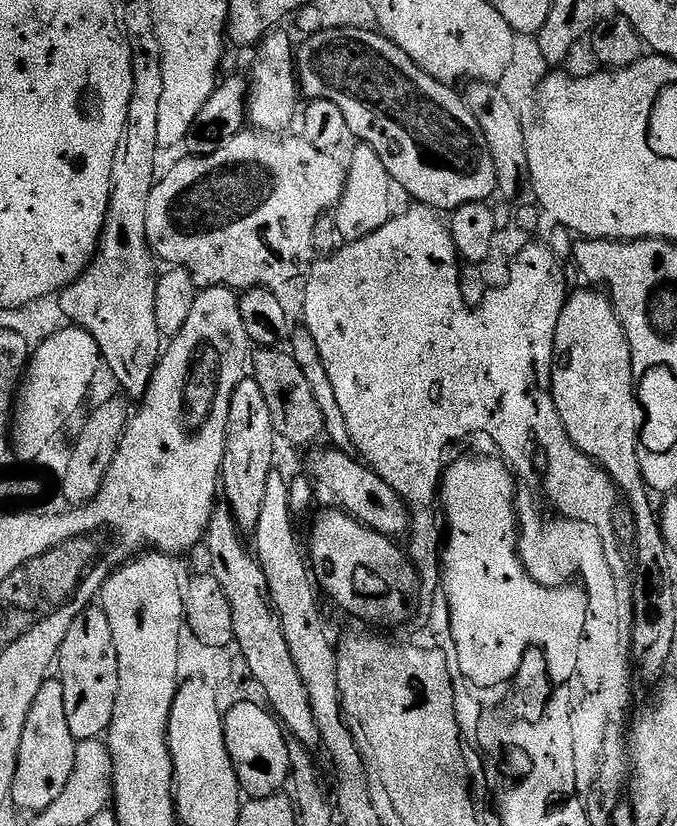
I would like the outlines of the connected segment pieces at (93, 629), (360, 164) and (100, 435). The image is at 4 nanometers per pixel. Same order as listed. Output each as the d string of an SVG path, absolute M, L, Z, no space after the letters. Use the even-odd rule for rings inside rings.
M86 607L74 618L60 647L59 668L58 678L64 687L66 722L70 722L70 734L77 741L103 737L114 718L114 698L118 698L118 654L114 650L114 634L110 634L110 621L103 608Z
M369 144L356 146L352 152L352 161L347 161L346 164L344 193L334 209L341 241L361 240L382 230L382 226L386 226L386 222L394 215L392 191L394 191L392 176L386 170L386 166L382 166L382 158L378 158L378 154Z
M108 400L105 404L98 405L89 414L80 437L77 440L75 438L71 445L70 462L62 468L64 481L60 484L65 498L70 502L69 505L89 504L98 494L98 490L102 490L102 482L114 462L114 454L120 448L120 440L130 419L130 408L128 412L127 406L123 404L125 401L120 400Z

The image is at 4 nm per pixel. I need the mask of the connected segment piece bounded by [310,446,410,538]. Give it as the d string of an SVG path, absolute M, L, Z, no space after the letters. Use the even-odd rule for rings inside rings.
M327 446L312 456L312 472L310 476L317 485L320 484L333 496L335 503L348 515L362 522L370 530L383 536L400 538L410 528L408 504L394 490L394 486L386 486L374 469L361 462L355 455L344 452L335 446Z

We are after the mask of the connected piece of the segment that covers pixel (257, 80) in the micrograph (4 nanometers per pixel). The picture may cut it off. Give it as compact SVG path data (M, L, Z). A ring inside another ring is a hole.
M273 30L260 41L255 49L256 61L248 80L248 106L246 120L253 129L269 134L289 131L292 119L297 119L302 108L302 93L298 79L298 52L284 30ZM301 100L301 104L300 104Z

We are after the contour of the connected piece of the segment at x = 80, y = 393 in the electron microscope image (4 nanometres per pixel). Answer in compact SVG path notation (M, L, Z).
M64 327L34 348L13 403L10 448L15 459L34 464L54 436L68 428L72 415L83 406L99 368L102 361L98 342L85 328Z

